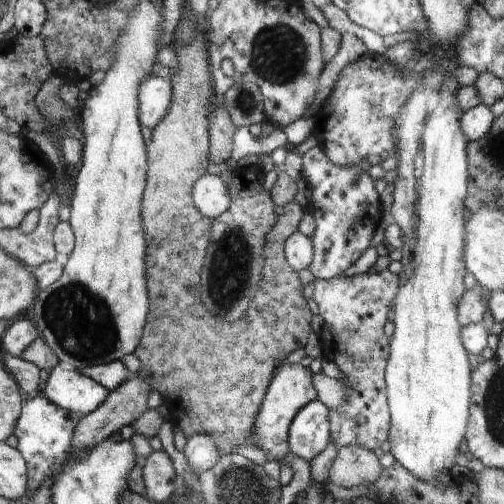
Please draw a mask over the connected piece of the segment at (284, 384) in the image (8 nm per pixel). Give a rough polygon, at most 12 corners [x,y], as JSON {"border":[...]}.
{"border":[[309,367],[271,378],[252,441],[268,460],[290,452],[289,426],[317,398]]}

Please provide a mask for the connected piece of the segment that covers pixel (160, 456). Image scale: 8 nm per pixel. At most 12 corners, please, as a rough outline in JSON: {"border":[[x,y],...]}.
{"border":[[164,448],[142,467],[146,498],[166,501],[179,483]]}

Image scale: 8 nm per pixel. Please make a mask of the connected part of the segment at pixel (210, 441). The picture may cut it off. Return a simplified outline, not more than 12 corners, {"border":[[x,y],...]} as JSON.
{"border":[[206,433],[188,437],[183,453],[193,473],[223,457]]}

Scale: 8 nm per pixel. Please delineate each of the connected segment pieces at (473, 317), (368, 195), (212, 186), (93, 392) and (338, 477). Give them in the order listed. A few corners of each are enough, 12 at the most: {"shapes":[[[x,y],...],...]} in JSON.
{"shapes":[[[480,284],[457,302],[461,328],[483,322],[491,291]],[[303,154],[316,279],[344,275],[372,242],[369,172]],[[207,172],[194,183],[193,201],[213,219],[231,198],[222,178]],[[58,364],[44,394],[64,410],[87,415],[109,390]],[[348,445],[336,453],[329,479],[342,488],[377,481],[381,462]]]}

